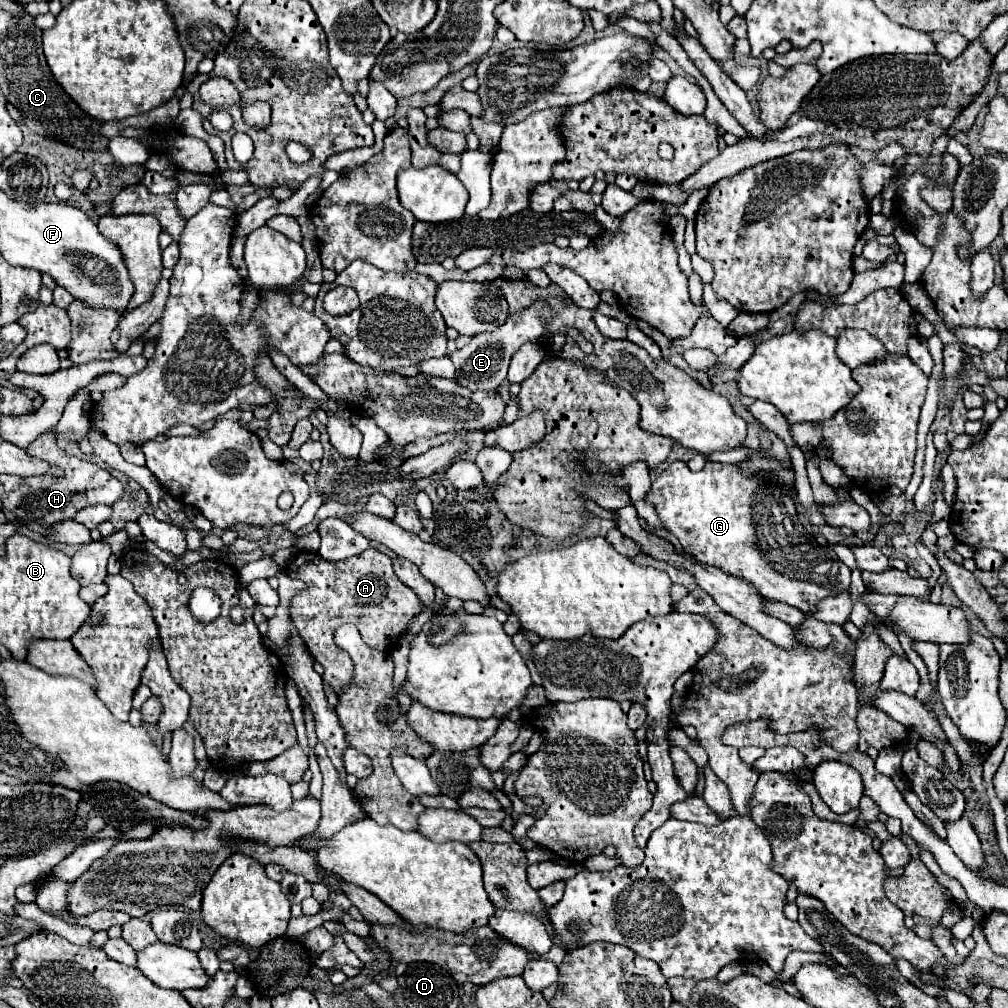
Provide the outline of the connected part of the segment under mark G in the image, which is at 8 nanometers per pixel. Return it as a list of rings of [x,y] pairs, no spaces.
[[[673,462],[651,486],[645,498],[659,514],[665,530],[675,534],[687,554],[703,564],[717,566],[723,572],[743,578],[763,598],[779,600],[799,608],[803,614],[817,610],[817,602],[849,590],[851,570],[837,558],[829,546],[819,546],[797,520],[795,502],[781,494],[777,486],[763,486],[763,478],[747,478],[735,464],[707,462],[701,472],[691,472],[685,462]]]

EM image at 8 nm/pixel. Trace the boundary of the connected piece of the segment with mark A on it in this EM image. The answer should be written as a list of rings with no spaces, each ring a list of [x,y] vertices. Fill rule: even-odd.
[[[367,548],[363,554],[359,556],[351,556],[347,560],[339,560],[339,562],[329,562],[329,560],[323,560],[317,552],[297,552],[289,564],[285,566],[285,572],[291,576],[291,578],[297,578],[301,582],[307,584],[305,590],[297,592],[291,600],[291,618],[297,626],[297,632],[301,634],[307,650],[311,652],[311,656],[323,664],[325,668],[325,674],[323,674],[323,680],[339,694],[341,688],[353,678],[353,660],[347,652],[343,652],[335,642],[333,642],[333,634],[335,630],[341,626],[341,624],[355,624],[361,638],[365,640],[365,644],[369,644],[371,648],[375,650],[381,650],[381,652],[389,652],[393,650],[393,646],[399,642],[401,638],[401,632],[405,630],[405,626],[409,624],[409,620],[413,616],[417,616],[421,610],[423,610],[423,604],[419,600],[419,596],[409,588],[405,586],[393,572],[393,566],[391,566],[391,558],[387,554],[381,554],[379,550],[375,548]]]

